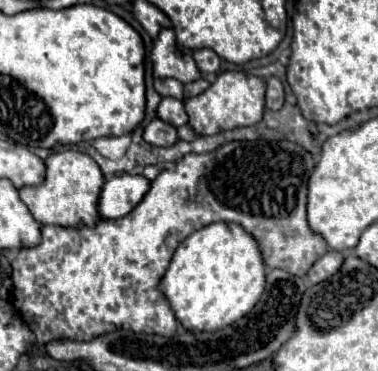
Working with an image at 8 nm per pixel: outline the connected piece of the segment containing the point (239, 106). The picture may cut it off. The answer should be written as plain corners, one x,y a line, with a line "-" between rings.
229,70
223,72
209,86
209,90
205,90
205,94
199,94
197,98
185,100
185,110
189,114
189,126
193,126
195,132
203,134
203,136
219,134
219,132
225,132
225,130
239,128
239,126
253,126
263,118
263,110
265,110
265,80
259,78
259,76
245,74
243,71

